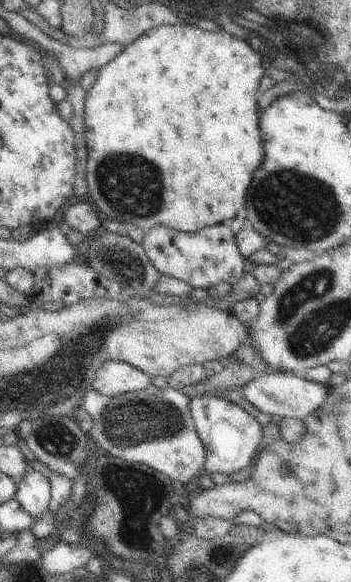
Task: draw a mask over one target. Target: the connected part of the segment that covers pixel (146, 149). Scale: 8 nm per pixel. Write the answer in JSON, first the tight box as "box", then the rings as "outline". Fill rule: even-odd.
{"box":[84,24,265,232],"outline":[[[163,24],[145,31],[123,52],[99,69],[97,79],[86,95],[84,136],[88,147],[88,161],[86,162],[88,199],[96,208],[103,211],[108,219],[116,219],[125,222],[128,226],[133,225],[144,230],[151,229],[153,226],[169,226],[177,231],[198,232],[207,226],[230,223],[237,215],[243,213],[249,183],[265,157],[259,123],[261,112],[257,109],[257,99],[260,96],[259,81],[263,77],[263,70],[261,53],[255,51],[246,39],[234,36],[223,28],[208,31],[189,24]]]}

